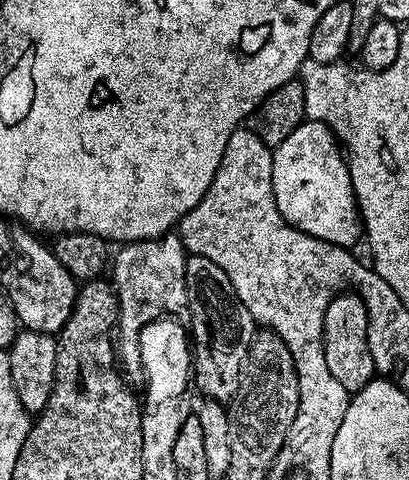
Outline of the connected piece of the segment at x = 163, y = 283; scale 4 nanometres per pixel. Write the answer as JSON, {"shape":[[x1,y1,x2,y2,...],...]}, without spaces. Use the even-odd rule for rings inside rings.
{"shape":[[168,233,159,236,157,239,142,239,136,243,128,243,118,248,119,256,114,256,113,271,115,267,115,279,113,278,114,286,117,288,119,296,119,322,117,324,117,362,128,376,136,375,136,377,143,374,143,362,141,361,141,329,147,323,152,323,155,319,164,317,183,317,189,312,189,297,187,296,187,278,185,277,185,269,187,268,187,256,189,254,182,238,178,234]]}

